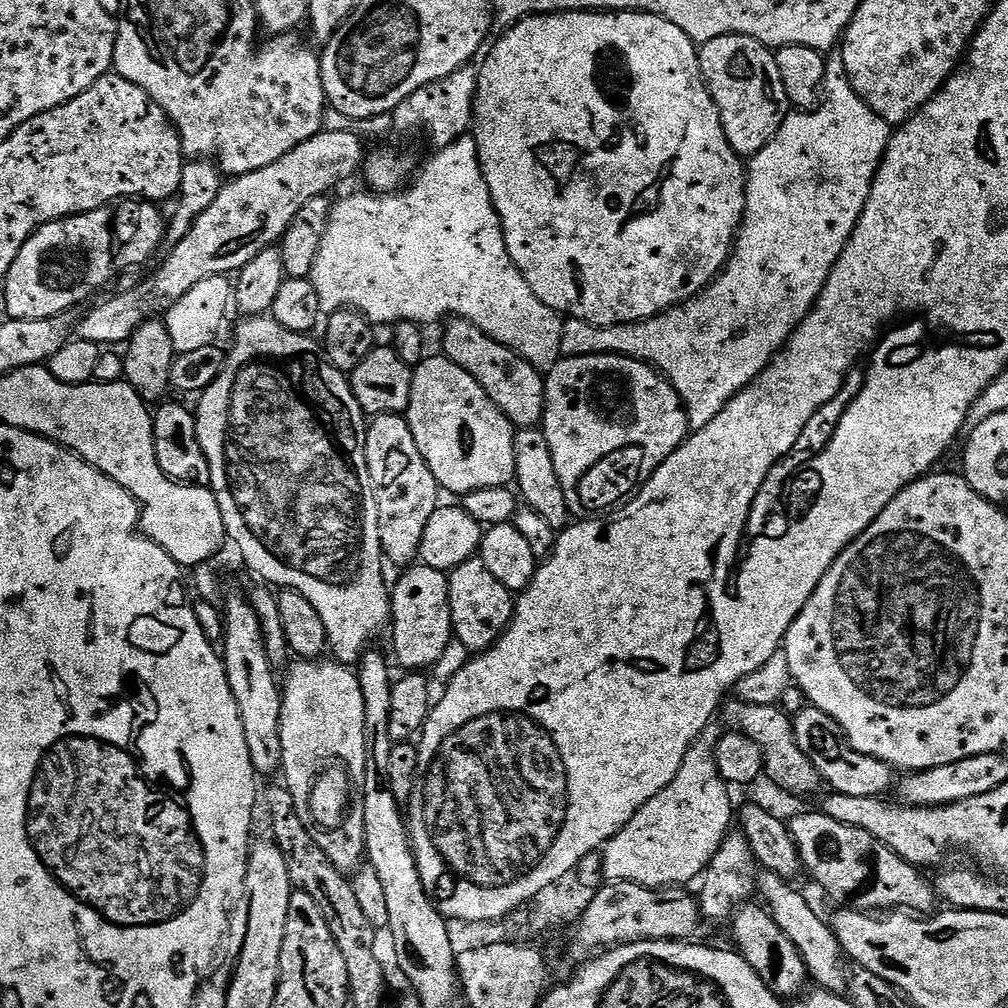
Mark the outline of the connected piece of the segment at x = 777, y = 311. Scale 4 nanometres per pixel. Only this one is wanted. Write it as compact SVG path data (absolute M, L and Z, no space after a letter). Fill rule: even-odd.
M829 55L824 65L824 87L819 107L796 110L785 116L769 144L747 161L744 221L740 223L732 255L720 275L685 304L667 308L648 320L599 328L581 320L565 319L561 357L613 352L645 360L663 372L680 395L688 412L689 429L706 426L706 422L714 419L751 380L757 380L764 373L772 357L788 343L792 331L808 317L808 311L824 289L830 270L838 262L860 221L893 131L893 125L874 114L874 110L870 110L870 106L866 106L864 99L850 86L843 55Z

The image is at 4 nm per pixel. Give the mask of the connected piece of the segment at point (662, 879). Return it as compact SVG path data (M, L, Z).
M693 746L686 754L678 774L674 774L674 782L666 786L614 838L610 838L602 849L604 862L604 879L608 882L634 882L638 886L646 886L663 890L677 886L688 886L692 879L703 877L705 868L711 862L734 824L734 808L732 812L732 796L729 785L718 774L718 766L711 747Z

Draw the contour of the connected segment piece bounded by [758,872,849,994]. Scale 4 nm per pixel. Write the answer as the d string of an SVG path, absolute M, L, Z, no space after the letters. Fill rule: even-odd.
M764 872L758 880L759 895L764 895L763 903L770 909L774 922L782 926L782 934L798 946L802 958L808 966L808 973L813 981L817 980L819 987L826 992L835 992L837 994L847 993L849 973L844 972L845 957L842 955L842 949L838 938L832 932L832 925L827 919L824 920L818 913L812 909L812 904L799 892L792 888L789 881L781 876L776 876L772 872Z

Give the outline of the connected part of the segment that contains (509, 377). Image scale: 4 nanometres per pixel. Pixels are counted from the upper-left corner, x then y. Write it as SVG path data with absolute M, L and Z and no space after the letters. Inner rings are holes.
M452 318L444 326L442 355L469 372L517 429L537 427L544 418L545 377L540 371L523 360L517 352L510 351L482 330L478 330L478 326L474 326L469 320Z

